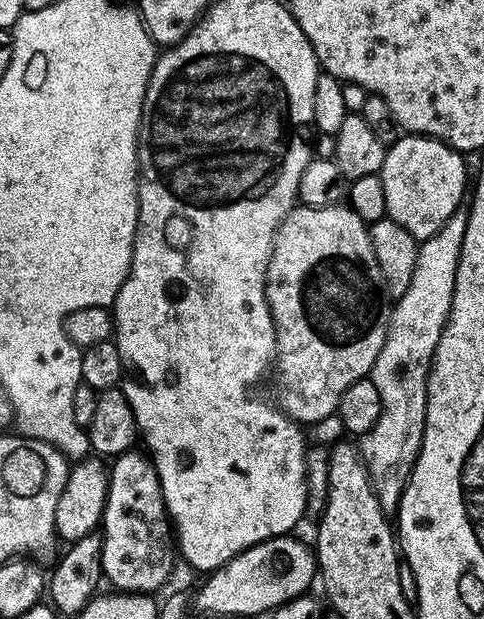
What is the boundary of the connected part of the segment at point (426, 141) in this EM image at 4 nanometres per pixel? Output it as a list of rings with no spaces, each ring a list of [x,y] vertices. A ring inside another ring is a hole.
[[[417,135],[399,136],[386,149],[380,174],[387,214],[419,242],[436,235],[440,227],[451,224],[450,216],[457,211],[462,196],[465,193],[467,196],[466,165],[462,161],[465,161],[463,154],[443,141]]]

